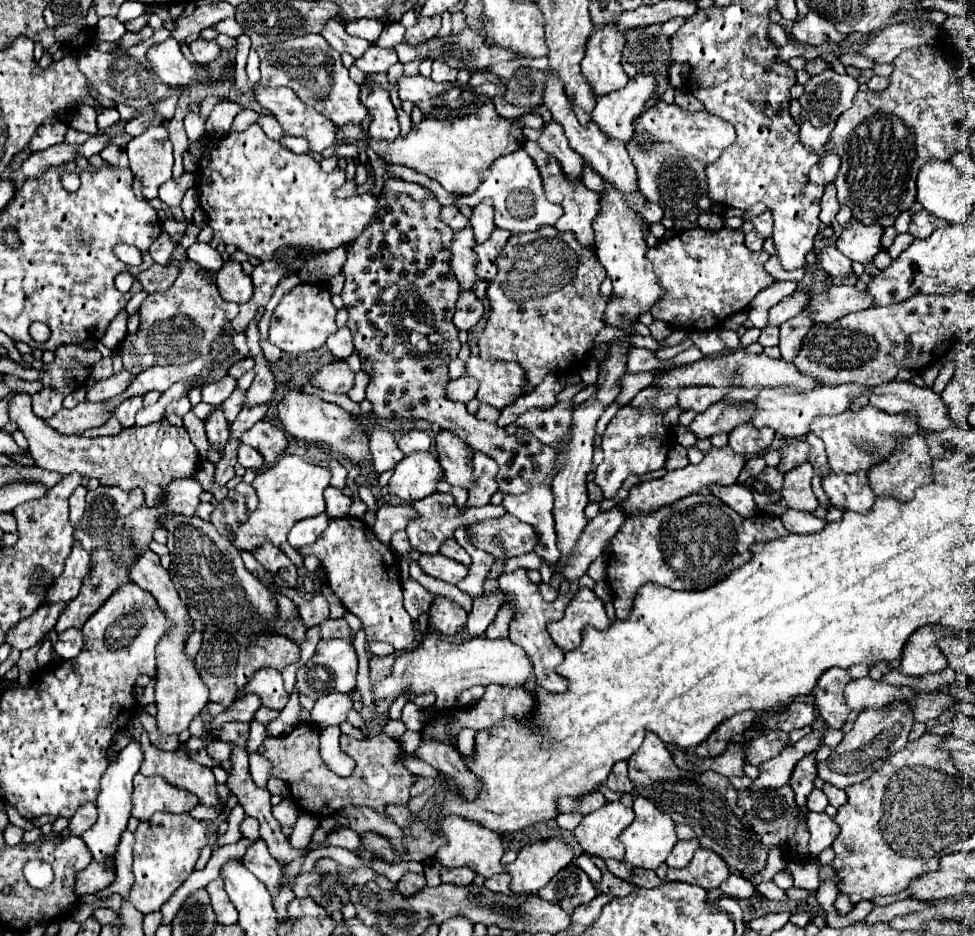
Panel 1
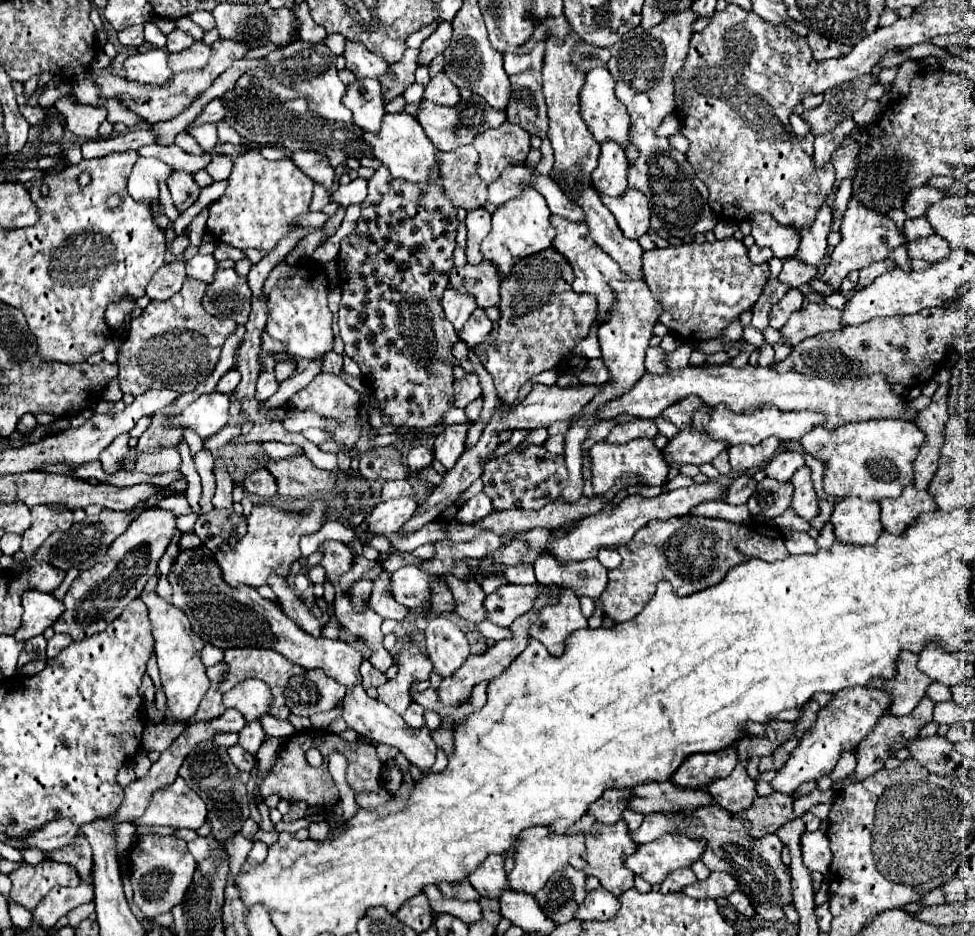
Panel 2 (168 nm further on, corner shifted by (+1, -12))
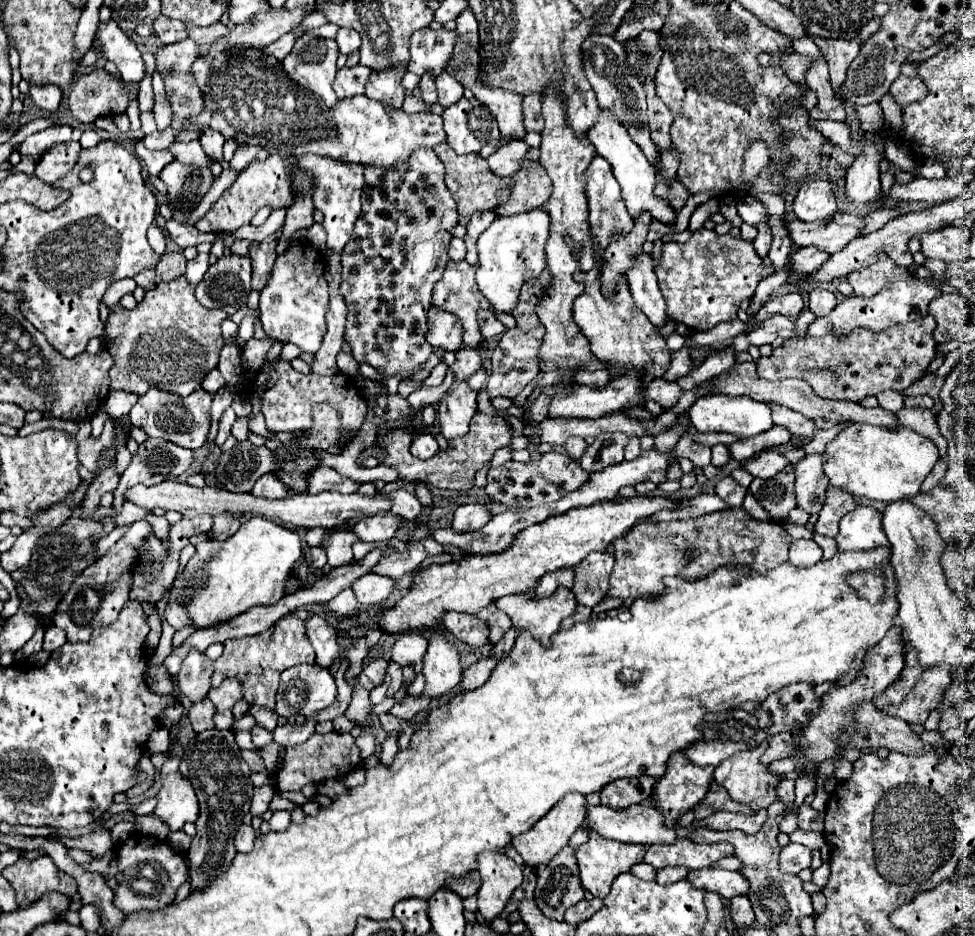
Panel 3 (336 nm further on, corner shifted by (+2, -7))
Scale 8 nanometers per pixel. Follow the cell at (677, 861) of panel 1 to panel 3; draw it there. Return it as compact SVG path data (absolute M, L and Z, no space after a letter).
M678 866L678 868L662 868L658 870L658 876L656 876L656 882L658 884L674 884L674 882L680 882L688 876L688 868L684 866Z

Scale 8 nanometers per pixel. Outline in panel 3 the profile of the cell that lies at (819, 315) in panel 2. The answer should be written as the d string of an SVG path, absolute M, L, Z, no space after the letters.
M772 316L768 320L762 322L762 326L758 326L756 330L752 330L748 334L748 342L754 346L762 346L762 344L770 344L776 338L792 338L796 334L796 326L794 320L788 320L788 316Z

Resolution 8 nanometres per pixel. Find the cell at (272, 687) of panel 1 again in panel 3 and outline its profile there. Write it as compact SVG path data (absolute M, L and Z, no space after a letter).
M224 680L216 690L210 690L208 692L208 698L212 700L212 704L216 706L216 710L232 710L232 706L242 700L242 688L238 680Z

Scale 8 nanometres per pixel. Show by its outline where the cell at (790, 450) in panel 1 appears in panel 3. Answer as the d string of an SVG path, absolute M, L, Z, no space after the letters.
M764 450L764 452L760 452L756 458L752 458L750 462L746 462L744 468L746 468L752 476L768 480L768 478L776 476L778 472L782 472L788 464L790 464L790 462L786 460L784 454L780 454L780 452L776 452L776 450Z

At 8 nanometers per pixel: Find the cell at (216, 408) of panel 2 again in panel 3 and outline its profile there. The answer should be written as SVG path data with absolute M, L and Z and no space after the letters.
M150 388L134 404L130 420L134 426L142 428L152 438L164 438L174 444L180 444L182 448L198 450L200 446L204 446L210 432L210 404L212 404L212 394L208 394L202 388L184 398L172 392L160 392L158 388Z

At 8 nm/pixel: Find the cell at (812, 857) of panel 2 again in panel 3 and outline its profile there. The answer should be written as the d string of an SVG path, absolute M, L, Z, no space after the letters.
M790 842L780 852L780 868L788 874L798 874L800 870L810 868L810 864L812 864L812 850L802 844Z

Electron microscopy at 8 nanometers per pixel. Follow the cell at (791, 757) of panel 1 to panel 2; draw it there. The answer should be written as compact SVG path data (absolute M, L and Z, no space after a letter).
M841 689L841 693L833 695L829 705L821 707L815 723L803 733L797 749L791 753L787 763L777 771L771 781L775 791L793 795L801 783L817 781L825 773L831 773L843 751L853 751L863 737L873 729L877 719L887 713L891 705L891 693L883 689Z

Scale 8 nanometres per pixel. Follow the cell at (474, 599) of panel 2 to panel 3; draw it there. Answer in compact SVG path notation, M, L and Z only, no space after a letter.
M488 604L488 608L484 608L484 612L478 612L478 614L476 614L476 618L480 618L480 620L486 622L488 630L490 630L490 636L488 636L488 638L490 638L492 644L498 642L498 640L504 636L504 632L512 626L510 618L504 616L504 614L496 608L496 604Z

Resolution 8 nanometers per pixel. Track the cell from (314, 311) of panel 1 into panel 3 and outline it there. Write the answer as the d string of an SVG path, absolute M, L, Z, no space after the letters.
M298 242L276 258L266 288L260 292L260 320L264 332L278 342L292 342L302 352L318 352L326 334L328 282L324 278L324 256L310 244Z

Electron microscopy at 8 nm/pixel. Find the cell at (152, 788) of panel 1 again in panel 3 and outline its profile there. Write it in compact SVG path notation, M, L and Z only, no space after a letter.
M172 756L160 772L162 788L158 790L158 804L154 816L158 816L172 832L182 830L186 822L198 820L198 798L188 778L178 772L180 758Z

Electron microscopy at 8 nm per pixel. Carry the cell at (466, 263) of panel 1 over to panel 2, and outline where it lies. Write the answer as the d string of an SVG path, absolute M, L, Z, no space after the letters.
M447 289L441 297L441 307L445 313L445 319L451 321L455 331L459 333L465 325L465 321L471 317L475 305L473 297L461 297L461 293L453 293L453 289Z

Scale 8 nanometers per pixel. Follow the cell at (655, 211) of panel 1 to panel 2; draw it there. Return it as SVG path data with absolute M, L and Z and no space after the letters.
M627 189L625 197L601 197L603 205L613 213L619 229L627 239L639 239L649 229L647 197L637 189Z

